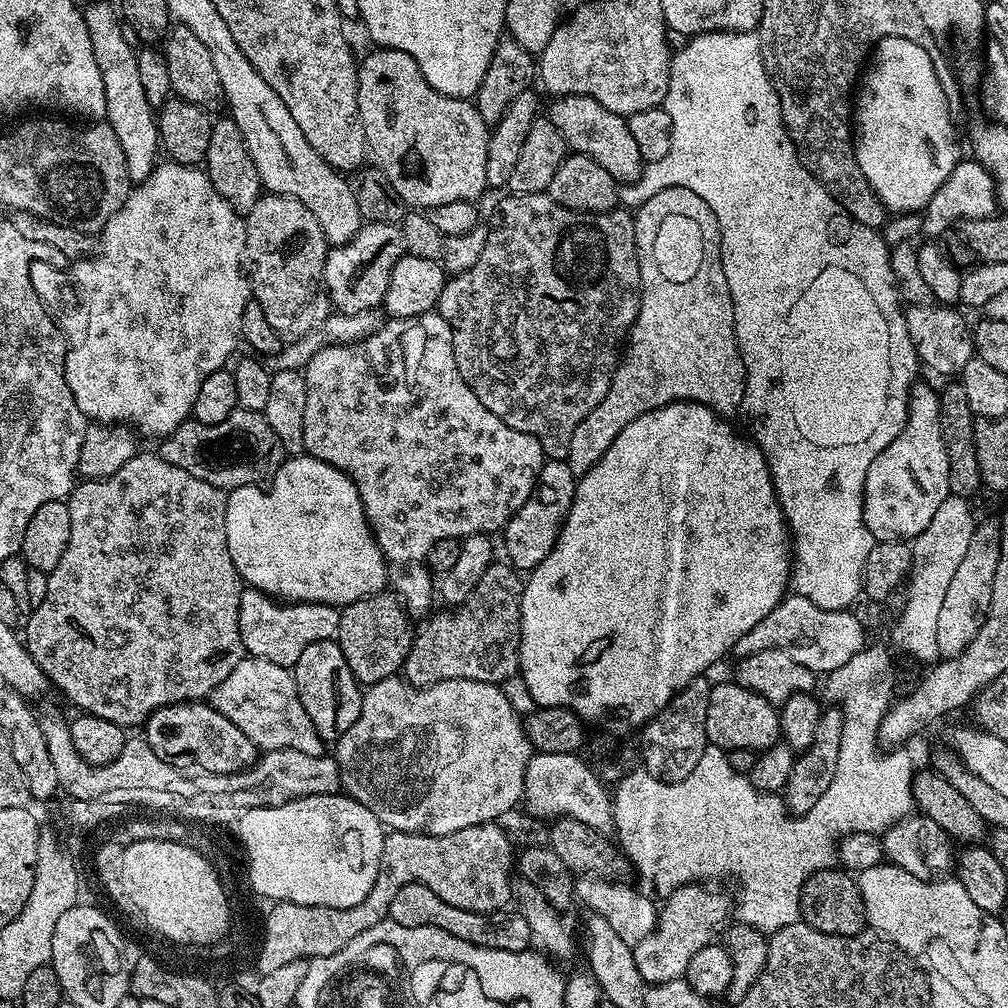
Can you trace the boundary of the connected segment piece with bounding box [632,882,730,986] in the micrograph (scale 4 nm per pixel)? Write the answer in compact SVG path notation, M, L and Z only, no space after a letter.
M693 882L683 884L681 888L671 892L659 909L656 929L650 934L646 934L646 938L642 938L642 942L632 945L634 966L638 966L638 974L645 985L651 986L683 978L686 974L686 966L690 966L690 958L694 958L694 954L698 954L698 950L702 950L702 946L713 943L715 936L712 935L714 935L716 931L717 935L717 933L729 923L729 897L727 900L722 893L715 892L712 888L715 887L705 886L700 882Z

